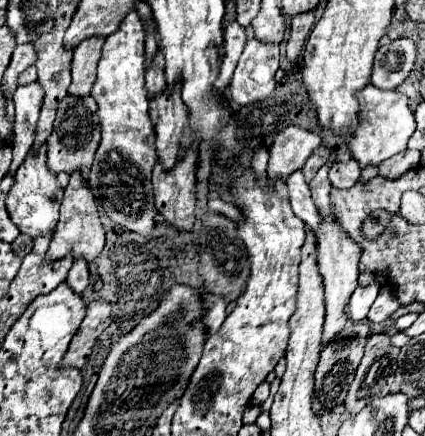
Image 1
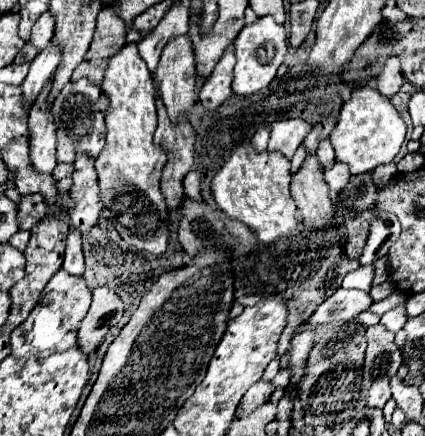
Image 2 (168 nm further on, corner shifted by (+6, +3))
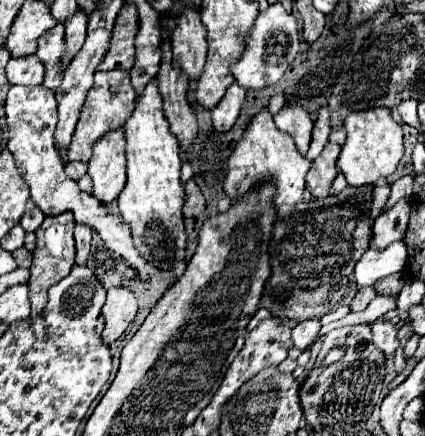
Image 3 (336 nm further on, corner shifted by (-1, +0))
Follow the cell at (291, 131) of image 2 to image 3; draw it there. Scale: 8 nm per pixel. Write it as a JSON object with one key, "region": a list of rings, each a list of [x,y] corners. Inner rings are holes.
{"region":[[[283,107],[277,117],[275,125],[279,131],[285,131],[293,137],[295,147],[301,155],[307,153],[309,141],[311,141],[311,131],[313,131],[313,121],[309,119],[309,113],[301,107]]]}

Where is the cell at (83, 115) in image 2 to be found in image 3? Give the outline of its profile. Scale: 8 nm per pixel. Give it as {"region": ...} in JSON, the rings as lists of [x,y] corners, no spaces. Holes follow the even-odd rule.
{"region":[[[103,71],[95,75],[95,83],[89,89],[83,107],[81,107],[81,115],[77,121],[77,129],[73,133],[73,141],[67,149],[67,159],[69,161],[83,161],[87,163],[91,159],[91,147],[95,145],[97,139],[101,139],[105,133],[121,127],[127,117],[131,115],[131,103],[135,101],[135,89],[129,81],[129,73],[125,71]]]}

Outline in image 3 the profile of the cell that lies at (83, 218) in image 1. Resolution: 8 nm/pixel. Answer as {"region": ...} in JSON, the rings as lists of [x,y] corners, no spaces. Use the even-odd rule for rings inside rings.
{"region":[[[115,129],[99,139],[89,159],[87,175],[93,179],[93,197],[109,205],[125,187],[125,143],[123,131]]]}

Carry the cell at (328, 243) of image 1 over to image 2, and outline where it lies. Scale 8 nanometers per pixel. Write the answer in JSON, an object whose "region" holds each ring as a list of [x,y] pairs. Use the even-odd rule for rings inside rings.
{"region":[[[308,154],[300,170],[292,176],[292,198],[300,210],[306,226],[318,226],[332,222],[334,206],[324,182],[324,168],[316,154]]]}

